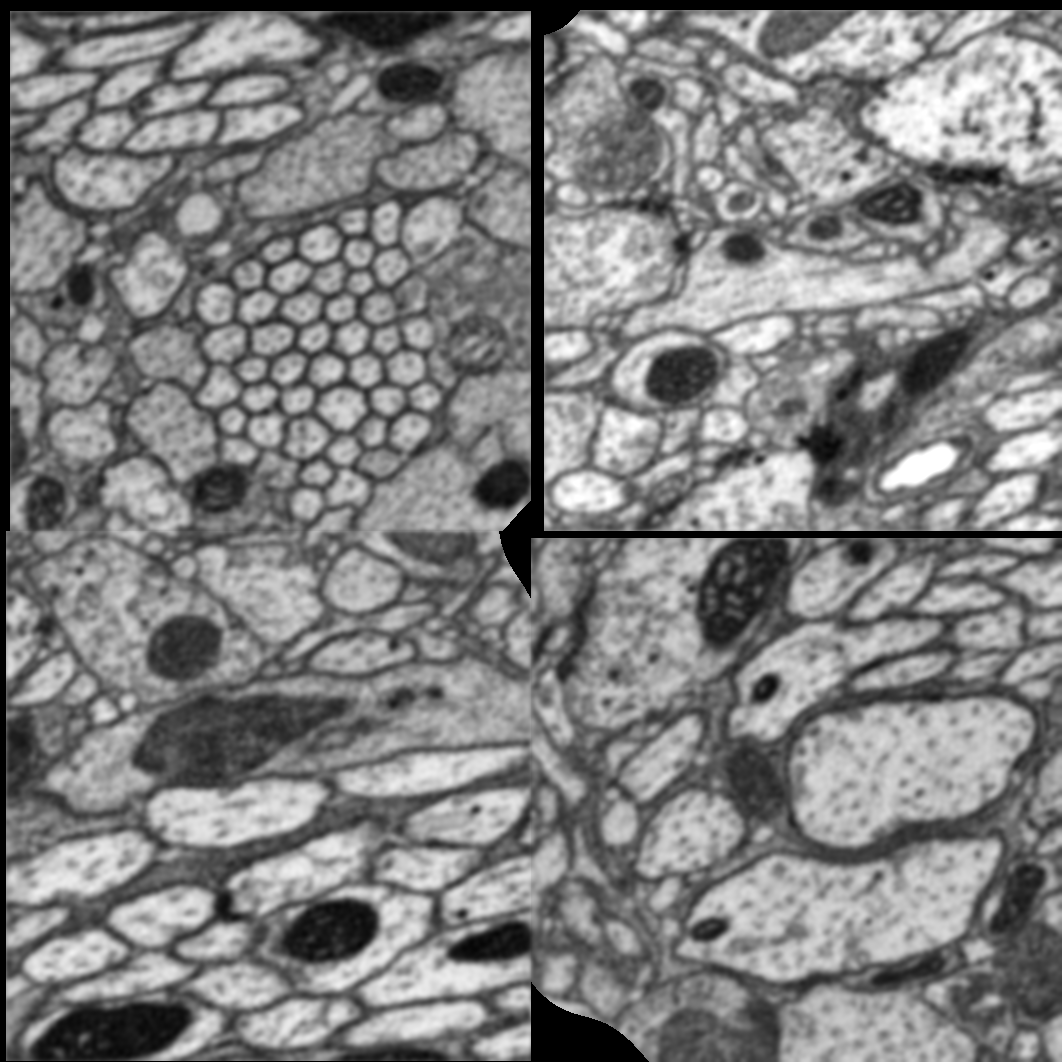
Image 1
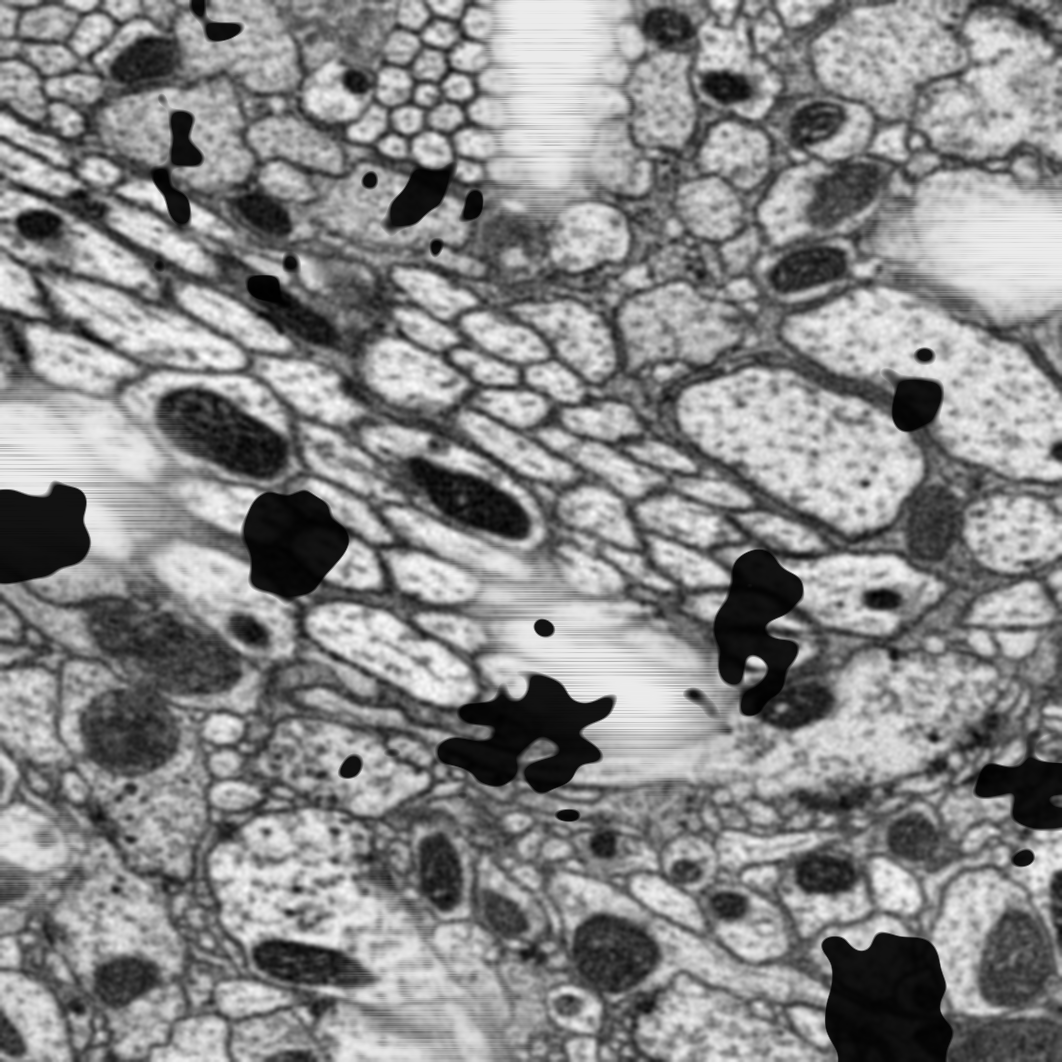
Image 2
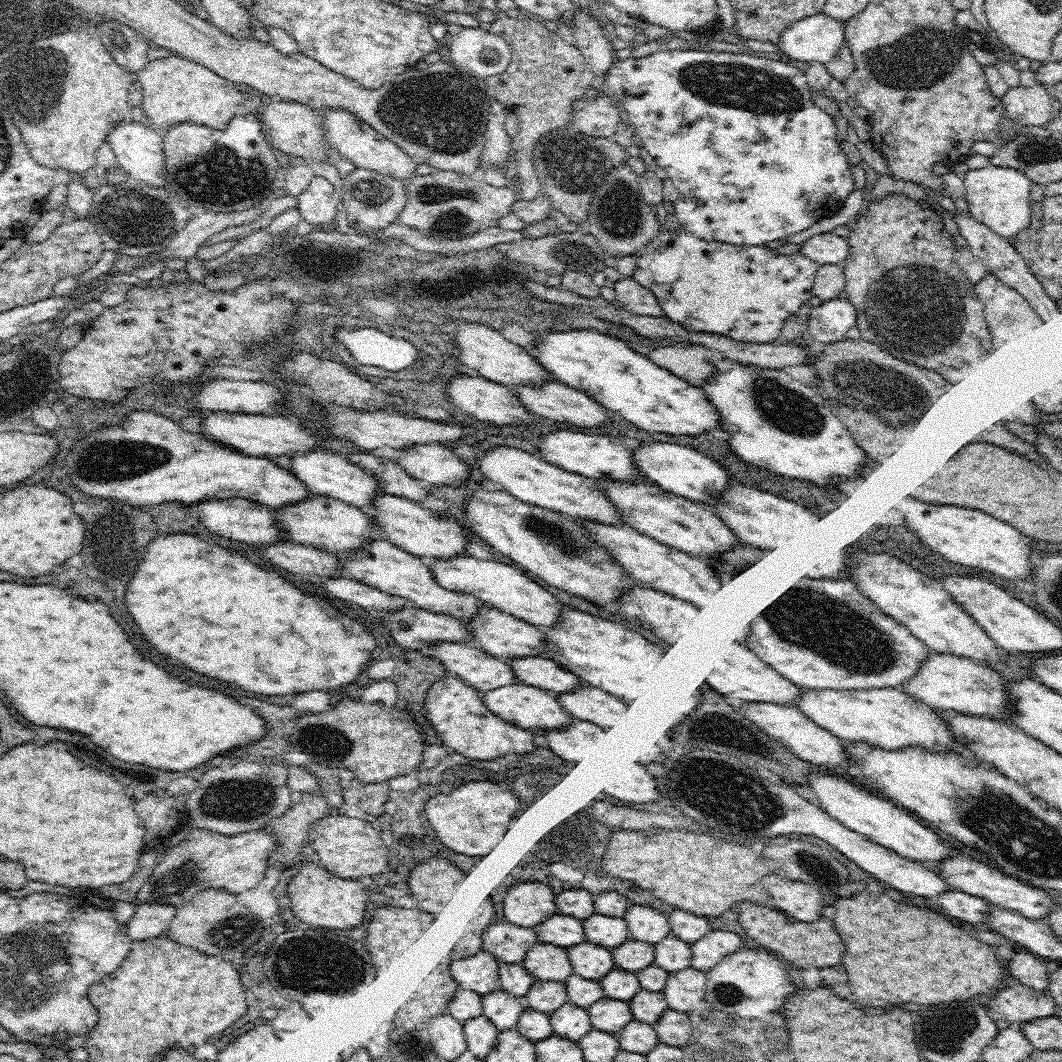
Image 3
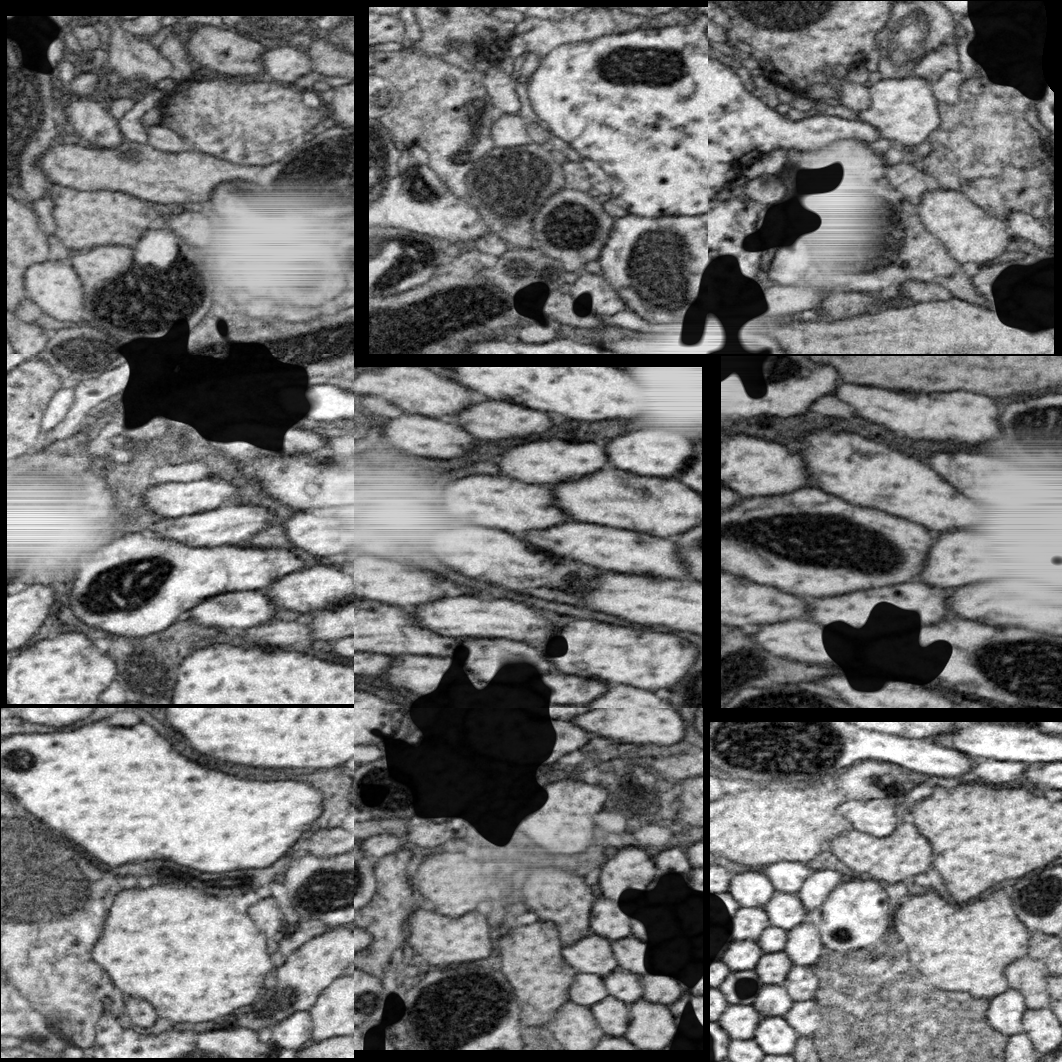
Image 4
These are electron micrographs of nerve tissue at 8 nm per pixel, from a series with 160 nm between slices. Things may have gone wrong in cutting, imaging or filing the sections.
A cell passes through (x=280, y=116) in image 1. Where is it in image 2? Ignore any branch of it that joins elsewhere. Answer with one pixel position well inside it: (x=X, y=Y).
(x=445, y=298)

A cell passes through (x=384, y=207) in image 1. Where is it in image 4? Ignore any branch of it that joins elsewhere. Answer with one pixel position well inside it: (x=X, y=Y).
(x=814, y=891)

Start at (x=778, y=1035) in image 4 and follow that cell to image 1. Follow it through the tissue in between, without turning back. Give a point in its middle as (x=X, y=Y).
(x=406, y=366)

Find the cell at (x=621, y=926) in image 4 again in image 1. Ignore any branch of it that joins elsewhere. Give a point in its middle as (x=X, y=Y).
(x=228, y=345)

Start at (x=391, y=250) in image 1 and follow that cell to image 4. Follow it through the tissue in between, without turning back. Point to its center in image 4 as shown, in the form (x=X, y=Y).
(x=804, y=946)

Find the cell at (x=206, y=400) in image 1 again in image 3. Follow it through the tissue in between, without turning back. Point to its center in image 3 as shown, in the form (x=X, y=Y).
(x=480, y=974)

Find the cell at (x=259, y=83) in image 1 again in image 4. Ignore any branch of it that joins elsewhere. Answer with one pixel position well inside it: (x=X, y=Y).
(x=623, y=704)

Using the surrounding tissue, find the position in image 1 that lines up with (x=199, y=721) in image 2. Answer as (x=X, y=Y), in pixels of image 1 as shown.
(x=141, y=703)

